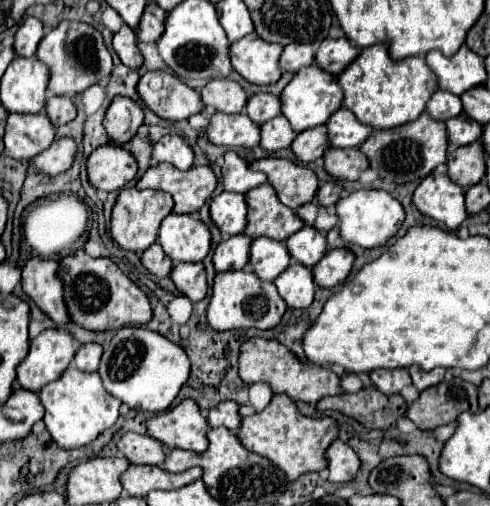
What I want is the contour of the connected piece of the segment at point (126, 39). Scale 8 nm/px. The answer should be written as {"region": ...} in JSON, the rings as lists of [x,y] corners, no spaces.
{"region":[[[122,25],[122,29],[114,35],[114,41],[112,41],[120,61],[130,67],[130,69],[140,69],[142,63],[144,63],[144,57],[138,49],[138,37],[136,37],[136,31],[130,29],[128,25]]]}

